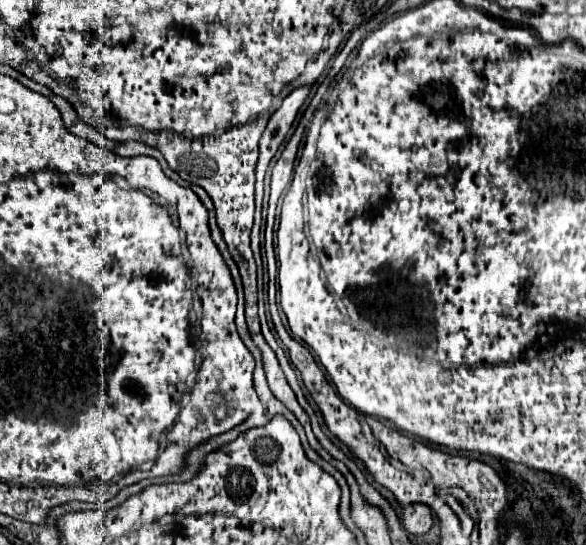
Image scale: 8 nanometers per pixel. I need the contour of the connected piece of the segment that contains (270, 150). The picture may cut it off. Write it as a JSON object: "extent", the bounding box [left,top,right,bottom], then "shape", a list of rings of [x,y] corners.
{"extent":[252,87,310,255],"shape":[[[300,87],[292,95],[288,95],[282,103],[282,107],[270,117],[262,139],[260,139],[260,159],[256,165],[256,217],[254,217],[254,229],[252,229],[252,249],[256,255],[260,255],[260,225],[262,225],[262,195],[264,195],[264,173],[268,169],[270,159],[276,155],[278,147],[282,145],[286,133],[290,131],[300,105],[308,97],[310,87]]]}

